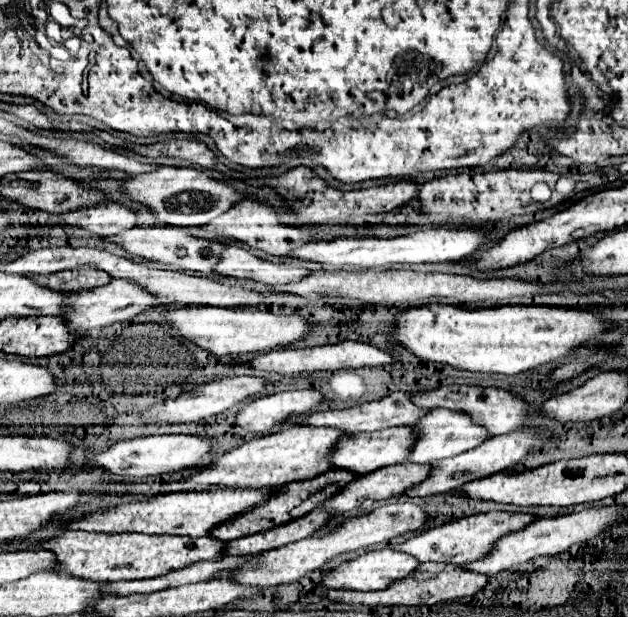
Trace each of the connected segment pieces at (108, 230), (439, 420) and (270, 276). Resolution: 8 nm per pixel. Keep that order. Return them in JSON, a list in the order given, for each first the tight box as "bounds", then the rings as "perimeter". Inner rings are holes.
[{"bounds":[59,204,137,236],"perimeter":[[[101,204],[101,206],[89,206],[77,212],[67,212],[59,216],[59,224],[63,226],[79,226],[85,228],[97,236],[117,234],[127,228],[135,228],[137,214],[133,210],[127,210],[121,204]]]},{"bounds":[407,408,491,464],"perimeter":[[[443,408],[427,412],[419,422],[413,422],[409,428],[415,430],[417,440],[415,440],[415,446],[411,448],[411,458],[407,458],[407,462],[415,462],[415,464],[427,464],[427,462],[435,462],[441,458],[457,456],[491,438],[489,432],[483,426],[473,424],[473,420],[467,414],[443,410]]]},{"bounds":[215,246,307,286],"perimeter":[[[227,246],[227,250],[223,250],[223,254],[219,256],[219,262],[215,264],[215,274],[233,278],[251,278],[255,282],[275,286],[299,282],[299,278],[303,278],[307,270],[301,266],[301,262],[295,262],[291,258],[273,264],[251,256],[247,250],[239,246]]]}]

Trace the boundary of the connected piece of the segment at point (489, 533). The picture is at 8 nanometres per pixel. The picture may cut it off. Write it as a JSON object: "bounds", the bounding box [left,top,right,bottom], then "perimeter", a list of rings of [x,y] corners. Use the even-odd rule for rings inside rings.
{"bounds":[395,512,533,564],"perimeter":[[[487,512],[487,514],[473,514],[461,520],[453,520],[435,528],[429,528],[403,544],[395,544],[395,550],[411,554],[419,562],[443,562],[443,564],[465,564],[485,558],[491,552],[491,546],[505,534],[523,530],[533,520],[531,514],[511,514],[511,512]]]}

